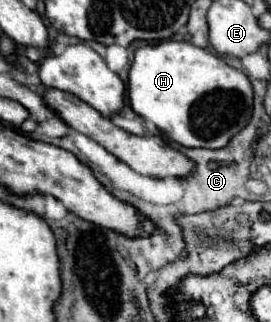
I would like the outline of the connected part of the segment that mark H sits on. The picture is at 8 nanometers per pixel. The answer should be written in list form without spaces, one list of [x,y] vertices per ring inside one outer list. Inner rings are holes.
[[[160,41],[154,45],[142,45],[134,53],[134,63],[128,75],[128,99],[132,109],[146,121],[154,123],[168,139],[184,145],[184,147],[208,147],[222,149],[230,143],[230,139],[242,131],[252,119],[252,103],[254,89],[250,79],[226,65],[218,55],[208,49],[196,47],[188,41]]]

